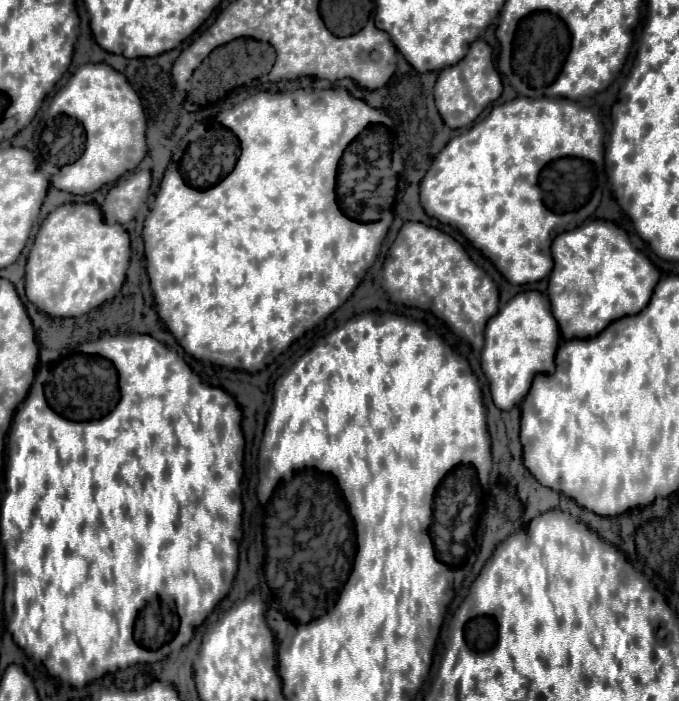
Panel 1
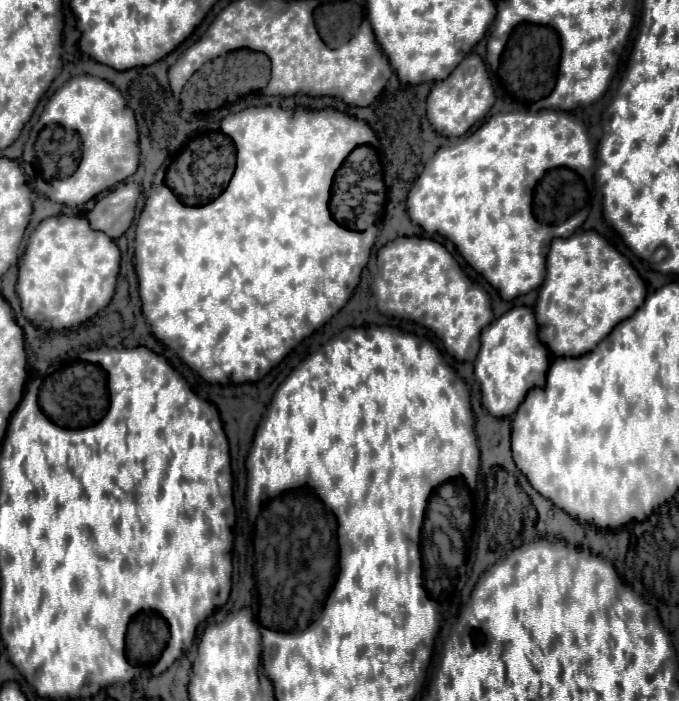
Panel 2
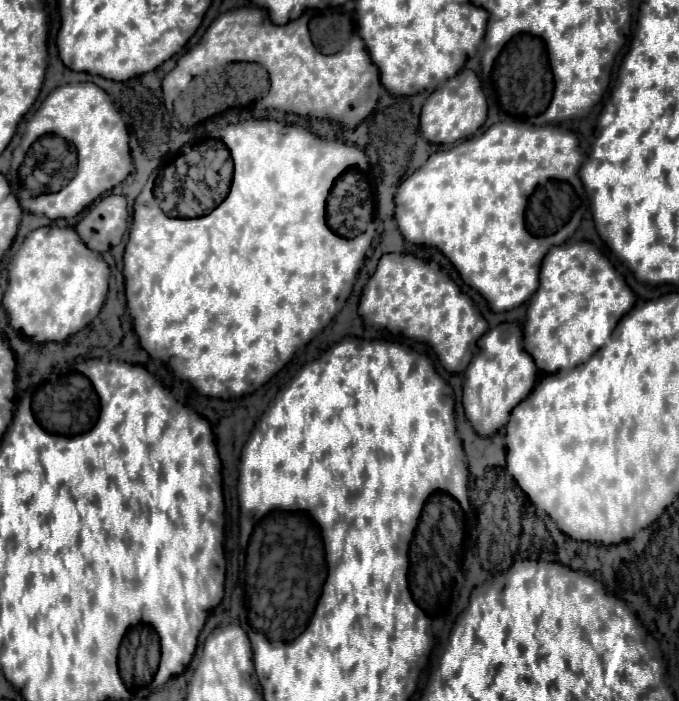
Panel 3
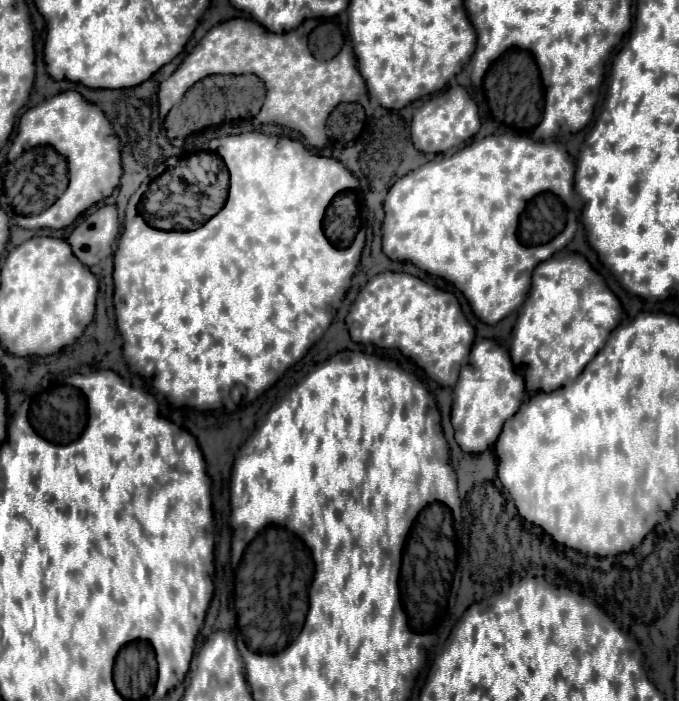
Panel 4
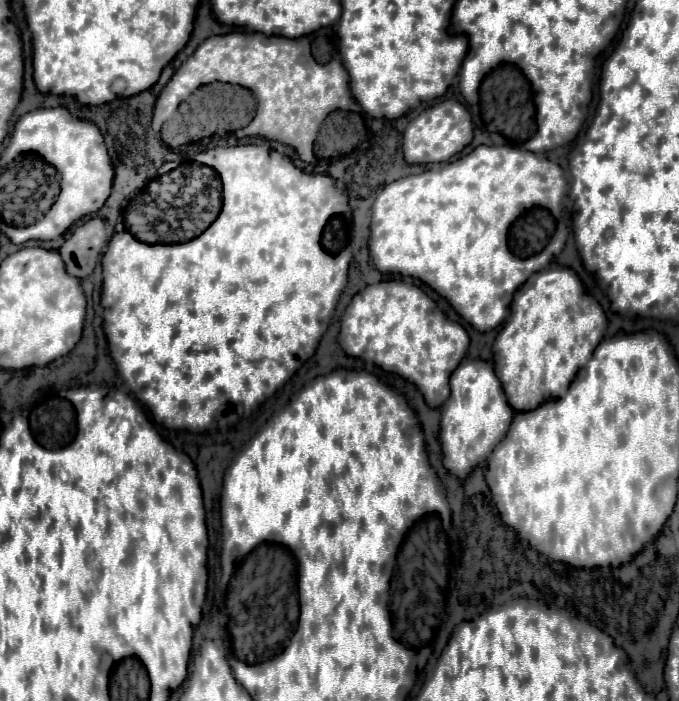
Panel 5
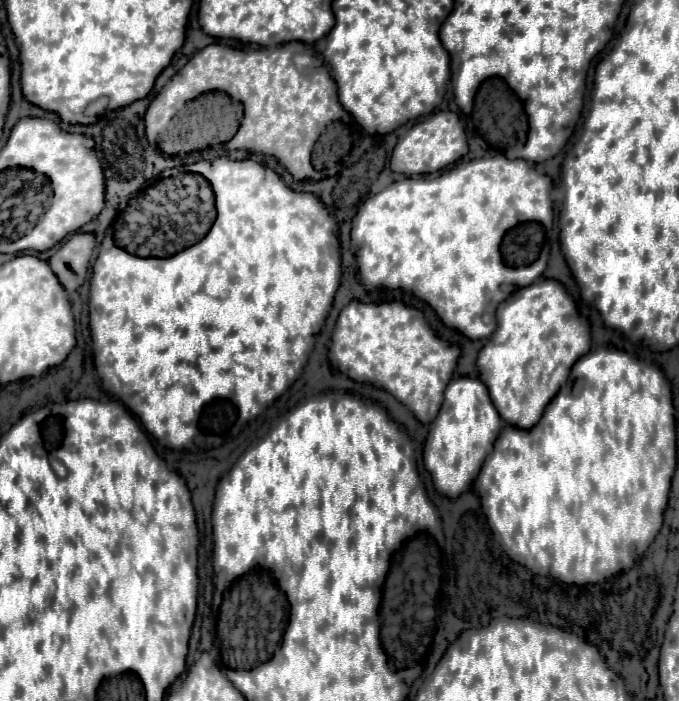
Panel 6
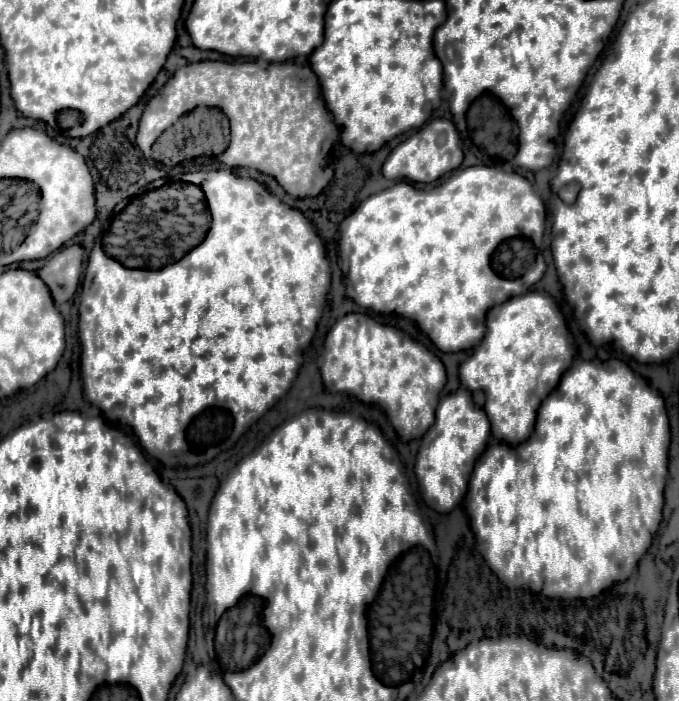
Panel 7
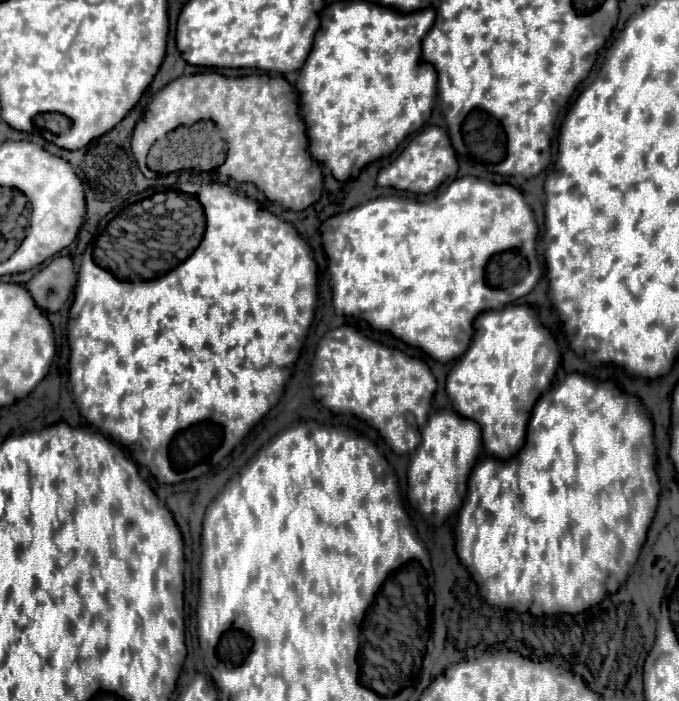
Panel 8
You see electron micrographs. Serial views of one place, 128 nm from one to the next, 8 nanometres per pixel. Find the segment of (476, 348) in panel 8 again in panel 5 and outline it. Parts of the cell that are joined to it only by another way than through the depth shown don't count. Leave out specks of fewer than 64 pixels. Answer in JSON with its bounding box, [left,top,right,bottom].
[494,266,608,412]

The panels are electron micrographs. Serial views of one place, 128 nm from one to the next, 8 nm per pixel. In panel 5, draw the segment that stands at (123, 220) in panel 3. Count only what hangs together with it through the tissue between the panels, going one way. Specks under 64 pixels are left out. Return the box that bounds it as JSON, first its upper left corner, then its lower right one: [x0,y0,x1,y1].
[60,216,108,278]

